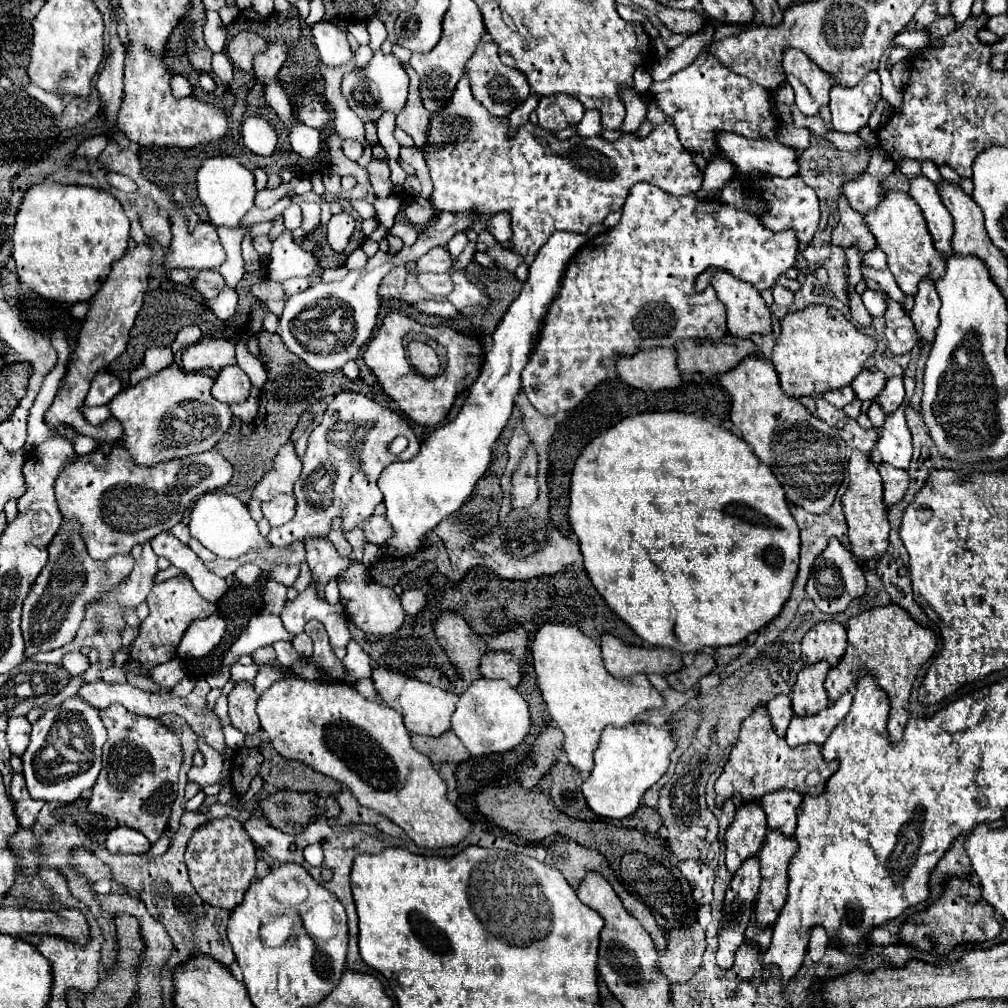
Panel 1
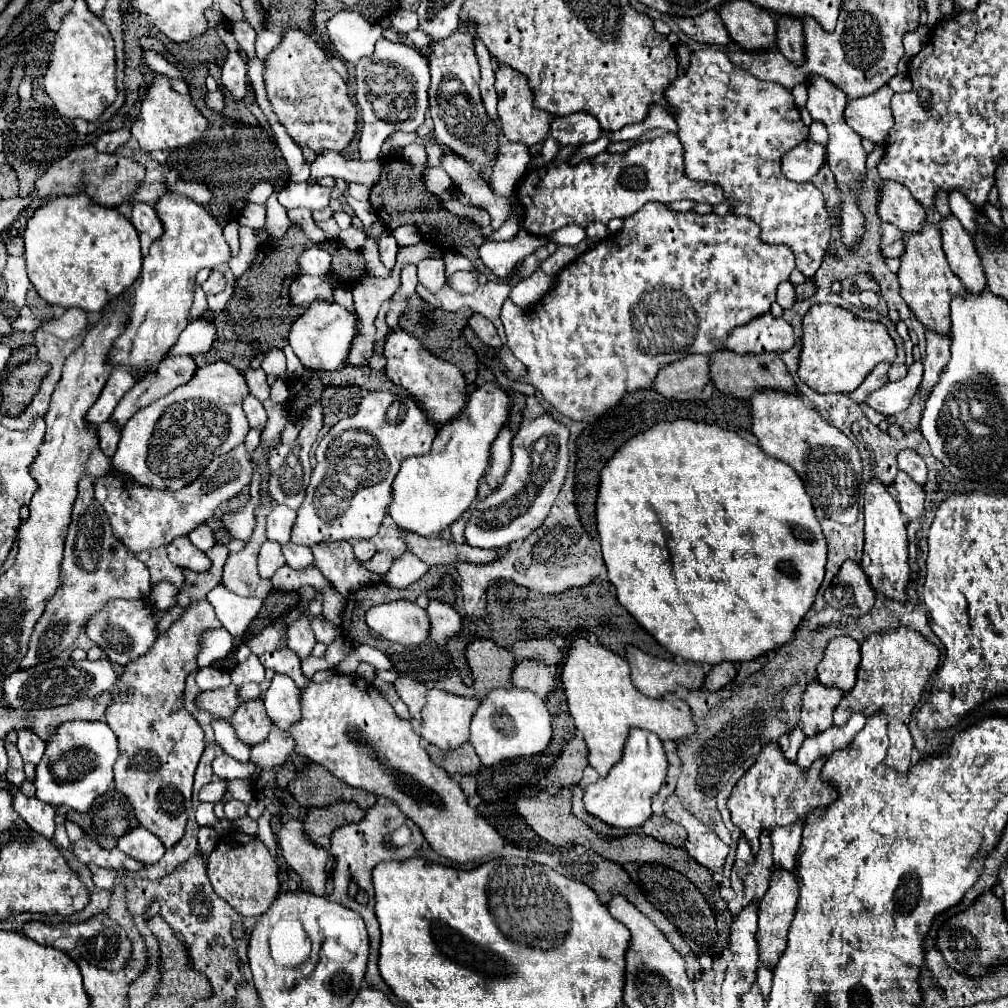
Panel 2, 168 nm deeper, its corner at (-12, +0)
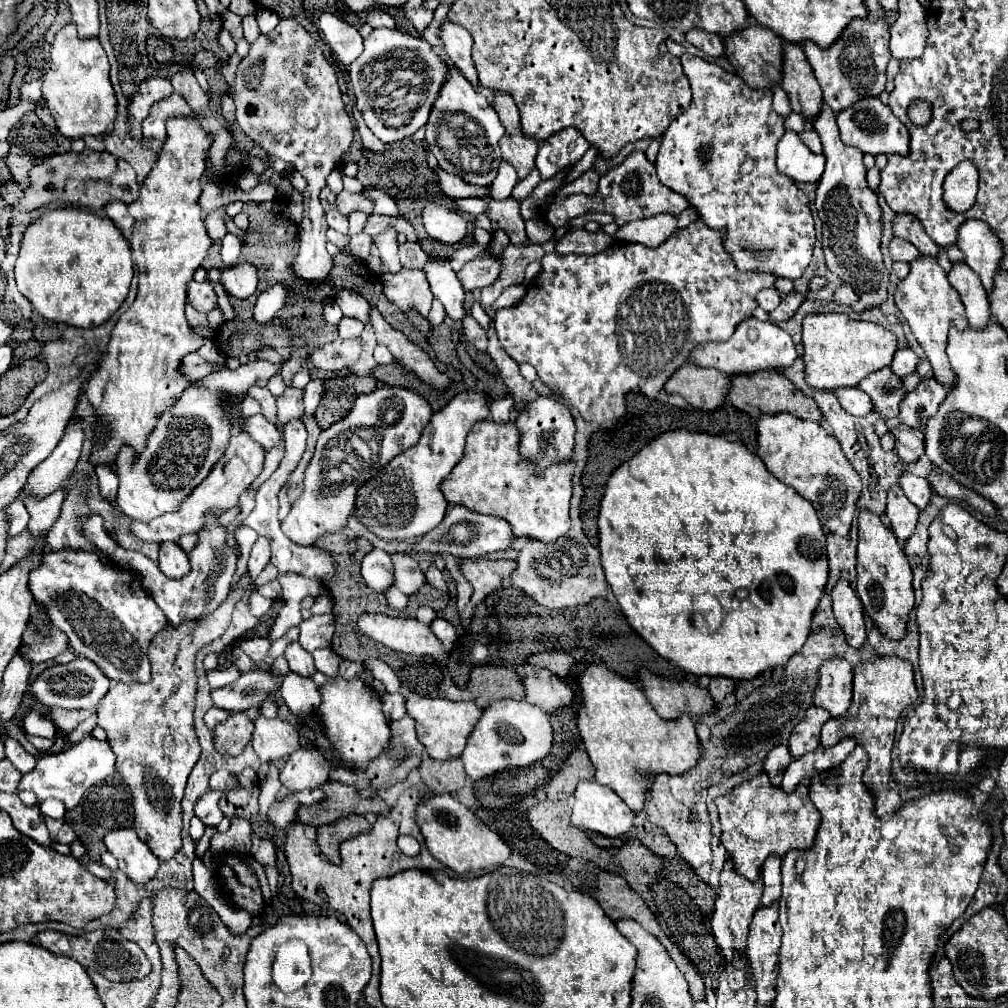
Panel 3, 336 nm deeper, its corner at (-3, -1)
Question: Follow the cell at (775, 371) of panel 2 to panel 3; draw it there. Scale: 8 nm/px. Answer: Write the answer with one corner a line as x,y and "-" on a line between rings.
771,370
771,372
759,372
755,376
733,376
733,390
731,390
731,396
727,396
727,400
747,412
749,416
753,418
759,418
763,414
781,414
781,412
789,412
801,420
811,420
811,422
821,422
823,420
823,414
821,410
817,408
815,400
811,400
809,396
805,396
801,390
797,390
783,374
779,374
777,370

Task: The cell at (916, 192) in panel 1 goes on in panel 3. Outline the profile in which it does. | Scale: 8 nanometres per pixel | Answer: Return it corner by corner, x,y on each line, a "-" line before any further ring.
953,264
949,282
959,292
961,302
965,304
969,326
975,330
987,328
993,316
989,310
989,296
981,284
981,278
971,268
967,268
967,264

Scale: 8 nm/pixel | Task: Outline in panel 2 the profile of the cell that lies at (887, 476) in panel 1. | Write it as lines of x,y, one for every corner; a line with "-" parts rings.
898,471
896,479
894,479
894,487
896,487
896,499
898,499
898,505
900,505
900,511
908,519
920,517
920,513
924,509
924,489
922,489
922,485
916,483
908,473

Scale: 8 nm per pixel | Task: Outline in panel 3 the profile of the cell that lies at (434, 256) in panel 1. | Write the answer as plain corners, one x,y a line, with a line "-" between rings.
401,268
397,274
385,272
381,276
385,296
399,306
399,310
417,310
419,316
427,316
433,302
433,292
423,270

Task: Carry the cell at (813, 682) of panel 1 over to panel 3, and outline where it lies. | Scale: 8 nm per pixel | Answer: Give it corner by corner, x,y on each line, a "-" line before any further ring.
811,706
807,710
803,724
797,724
789,736
789,752
793,758
801,758
819,748
819,732
829,718
829,712
823,712
821,708

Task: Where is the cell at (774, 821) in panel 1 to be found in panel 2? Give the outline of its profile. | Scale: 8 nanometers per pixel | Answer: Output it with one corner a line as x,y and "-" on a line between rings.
796,821
784,827
772,827
770,839
774,845
774,865
794,871
796,867
796,851
802,839
802,825

